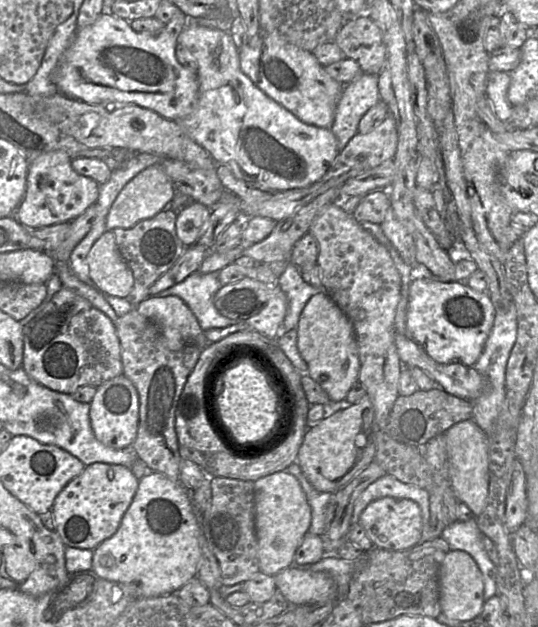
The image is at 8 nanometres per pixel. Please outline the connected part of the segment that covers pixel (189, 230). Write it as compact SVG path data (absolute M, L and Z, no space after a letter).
M195 201L177 211L176 235L186 247L197 243L207 228L210 215L210 207Z

